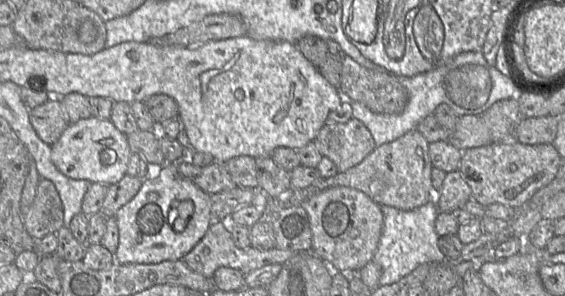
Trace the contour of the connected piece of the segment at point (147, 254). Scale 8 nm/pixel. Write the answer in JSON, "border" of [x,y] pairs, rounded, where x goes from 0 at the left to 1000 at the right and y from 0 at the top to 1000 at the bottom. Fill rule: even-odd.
{"border":[[[324,530],[290,554],[285,581],[274,601],[255,601],[244,652],[205,716],[204,740],[211,777],[211,818],[204,855],[205,885],[212,892],[273,892],[294,878],[320,878],[366,784],[373,757],[372,655],[317,588],[315,554],[320,544],[324,544]],[[331,672],[343,682],[343,720],[322,767],[315,767],[308,689]]]}

